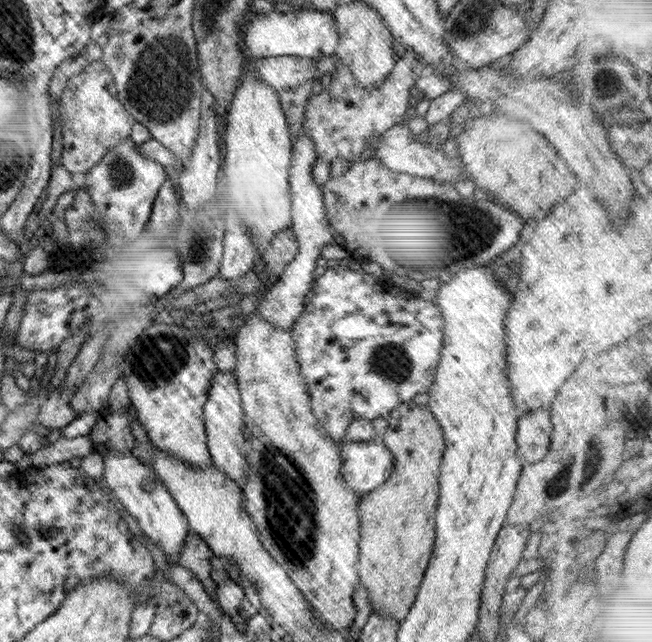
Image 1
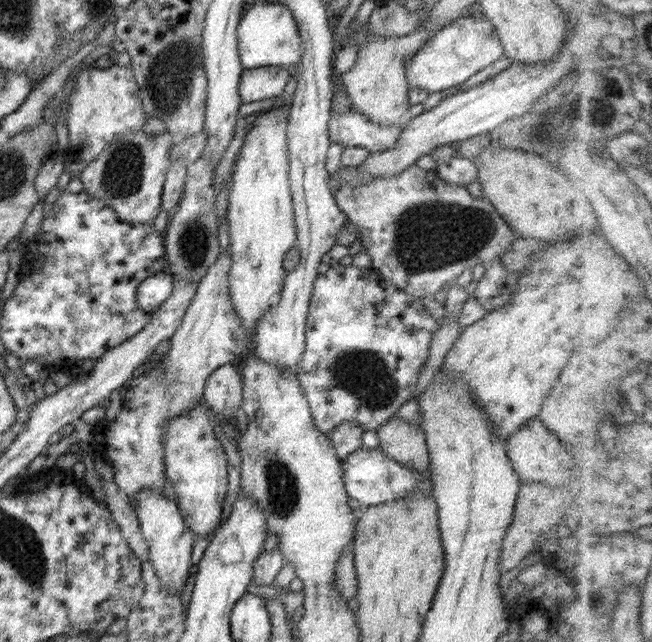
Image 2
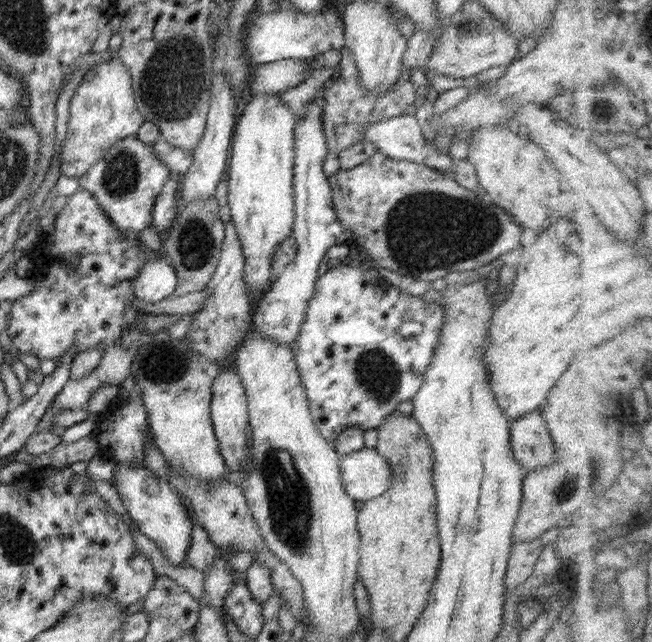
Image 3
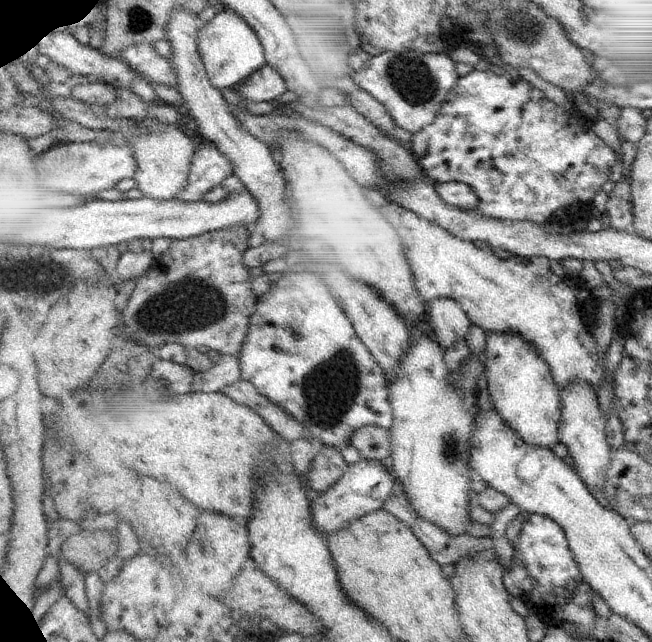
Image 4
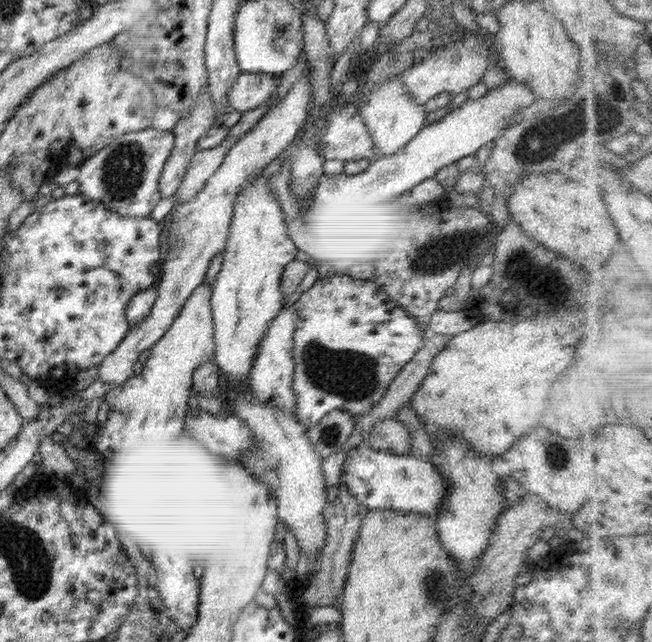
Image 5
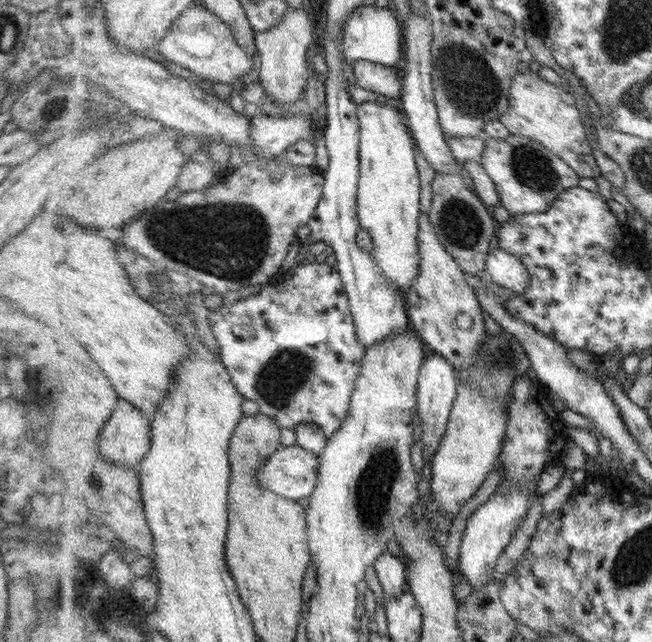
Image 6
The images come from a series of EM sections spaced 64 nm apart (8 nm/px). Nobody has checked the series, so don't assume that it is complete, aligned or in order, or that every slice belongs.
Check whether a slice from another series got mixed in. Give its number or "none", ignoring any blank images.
none

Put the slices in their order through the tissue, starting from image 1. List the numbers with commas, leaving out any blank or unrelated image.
1, 3, 6, 2, 4, 5

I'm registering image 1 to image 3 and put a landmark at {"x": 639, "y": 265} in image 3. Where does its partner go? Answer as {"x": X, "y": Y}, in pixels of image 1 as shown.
{"x": 639, "y": 262}

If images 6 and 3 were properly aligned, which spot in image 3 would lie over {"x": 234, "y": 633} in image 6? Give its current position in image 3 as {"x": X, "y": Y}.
{"x": 434, "y": 639}

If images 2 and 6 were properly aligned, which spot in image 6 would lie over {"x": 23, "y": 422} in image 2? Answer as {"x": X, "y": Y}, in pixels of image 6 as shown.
{"x": 636, "y": 426}

